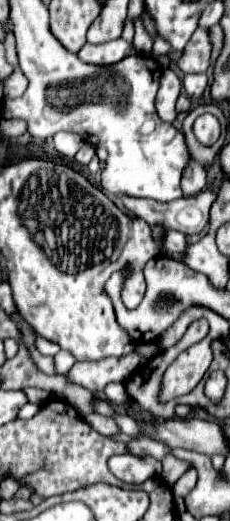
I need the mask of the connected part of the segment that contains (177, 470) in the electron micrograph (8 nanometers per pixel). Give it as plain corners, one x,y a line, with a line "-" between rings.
167,453
167,457
161,459
161,465
163,465
163,471
161,471
161,479
169,485
173,485
189,467
187,461
181,461
177,457
171,457
171,453

